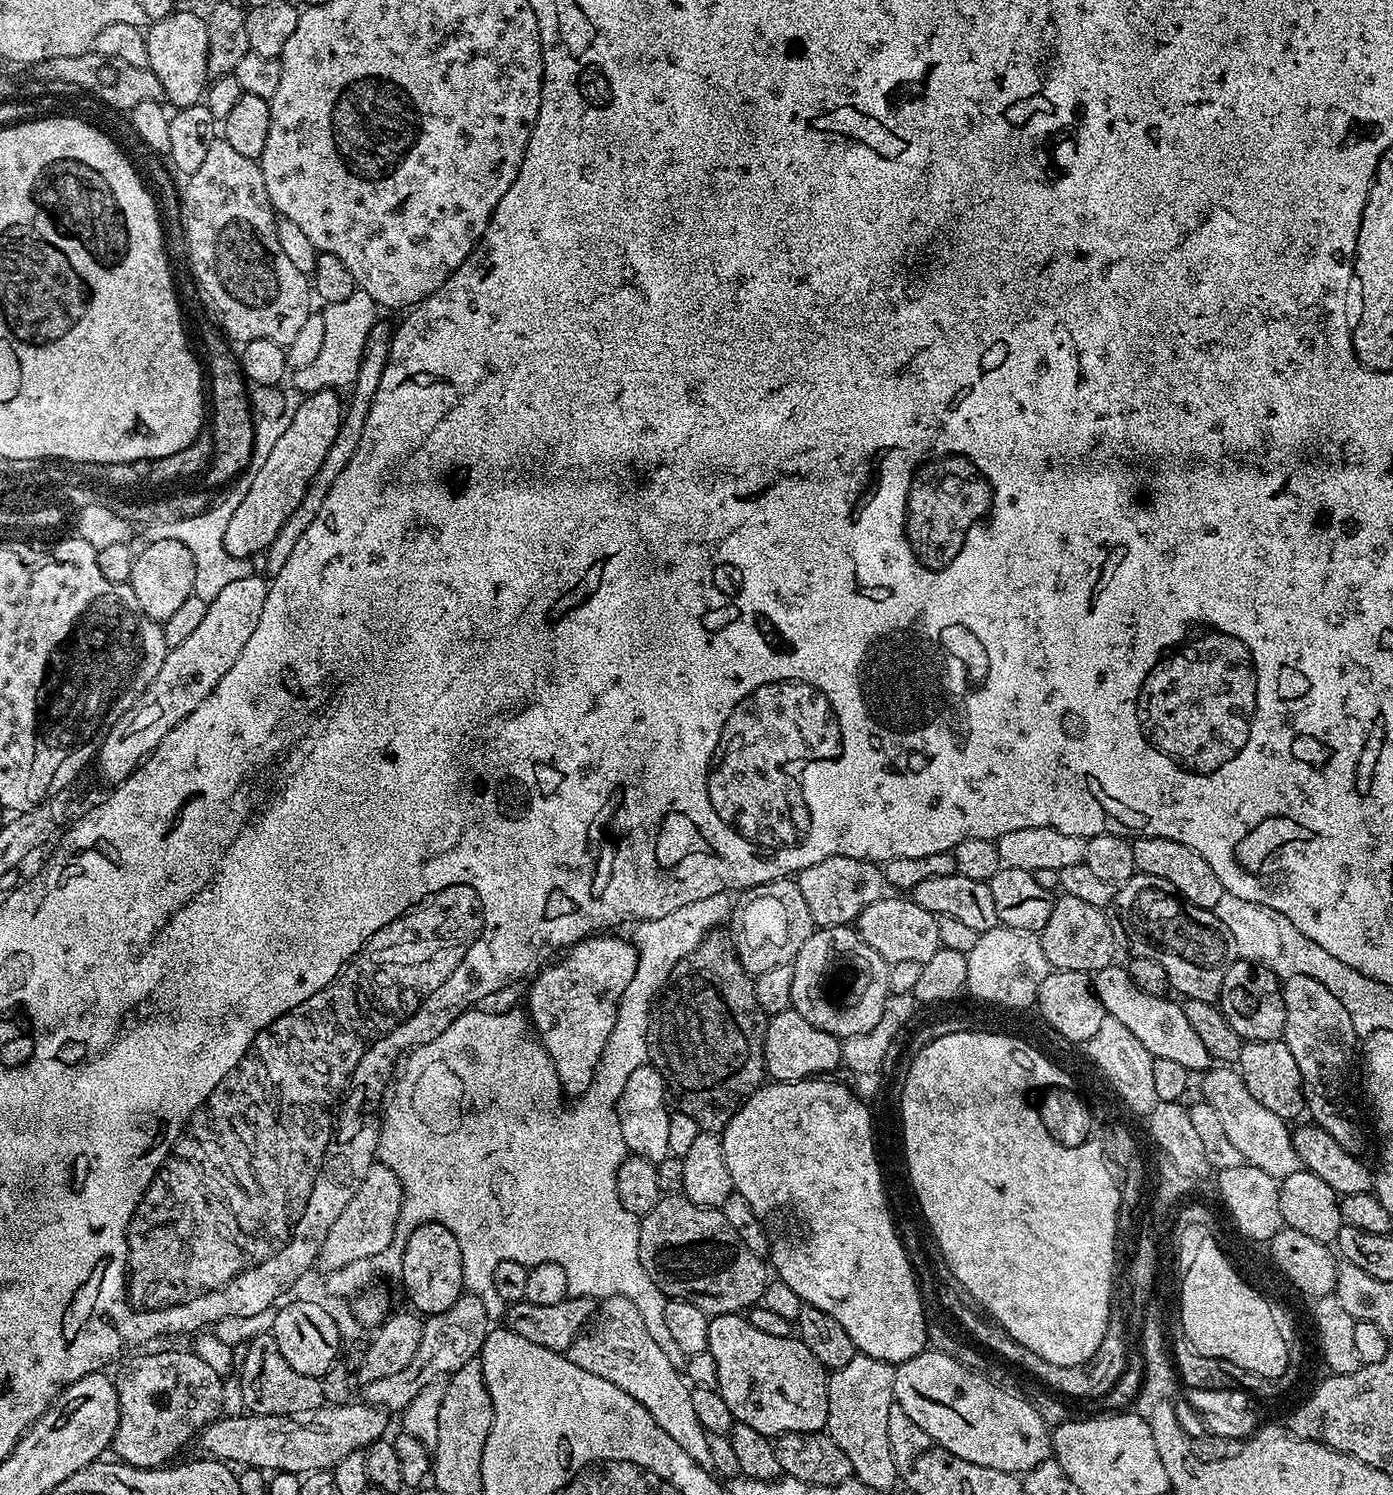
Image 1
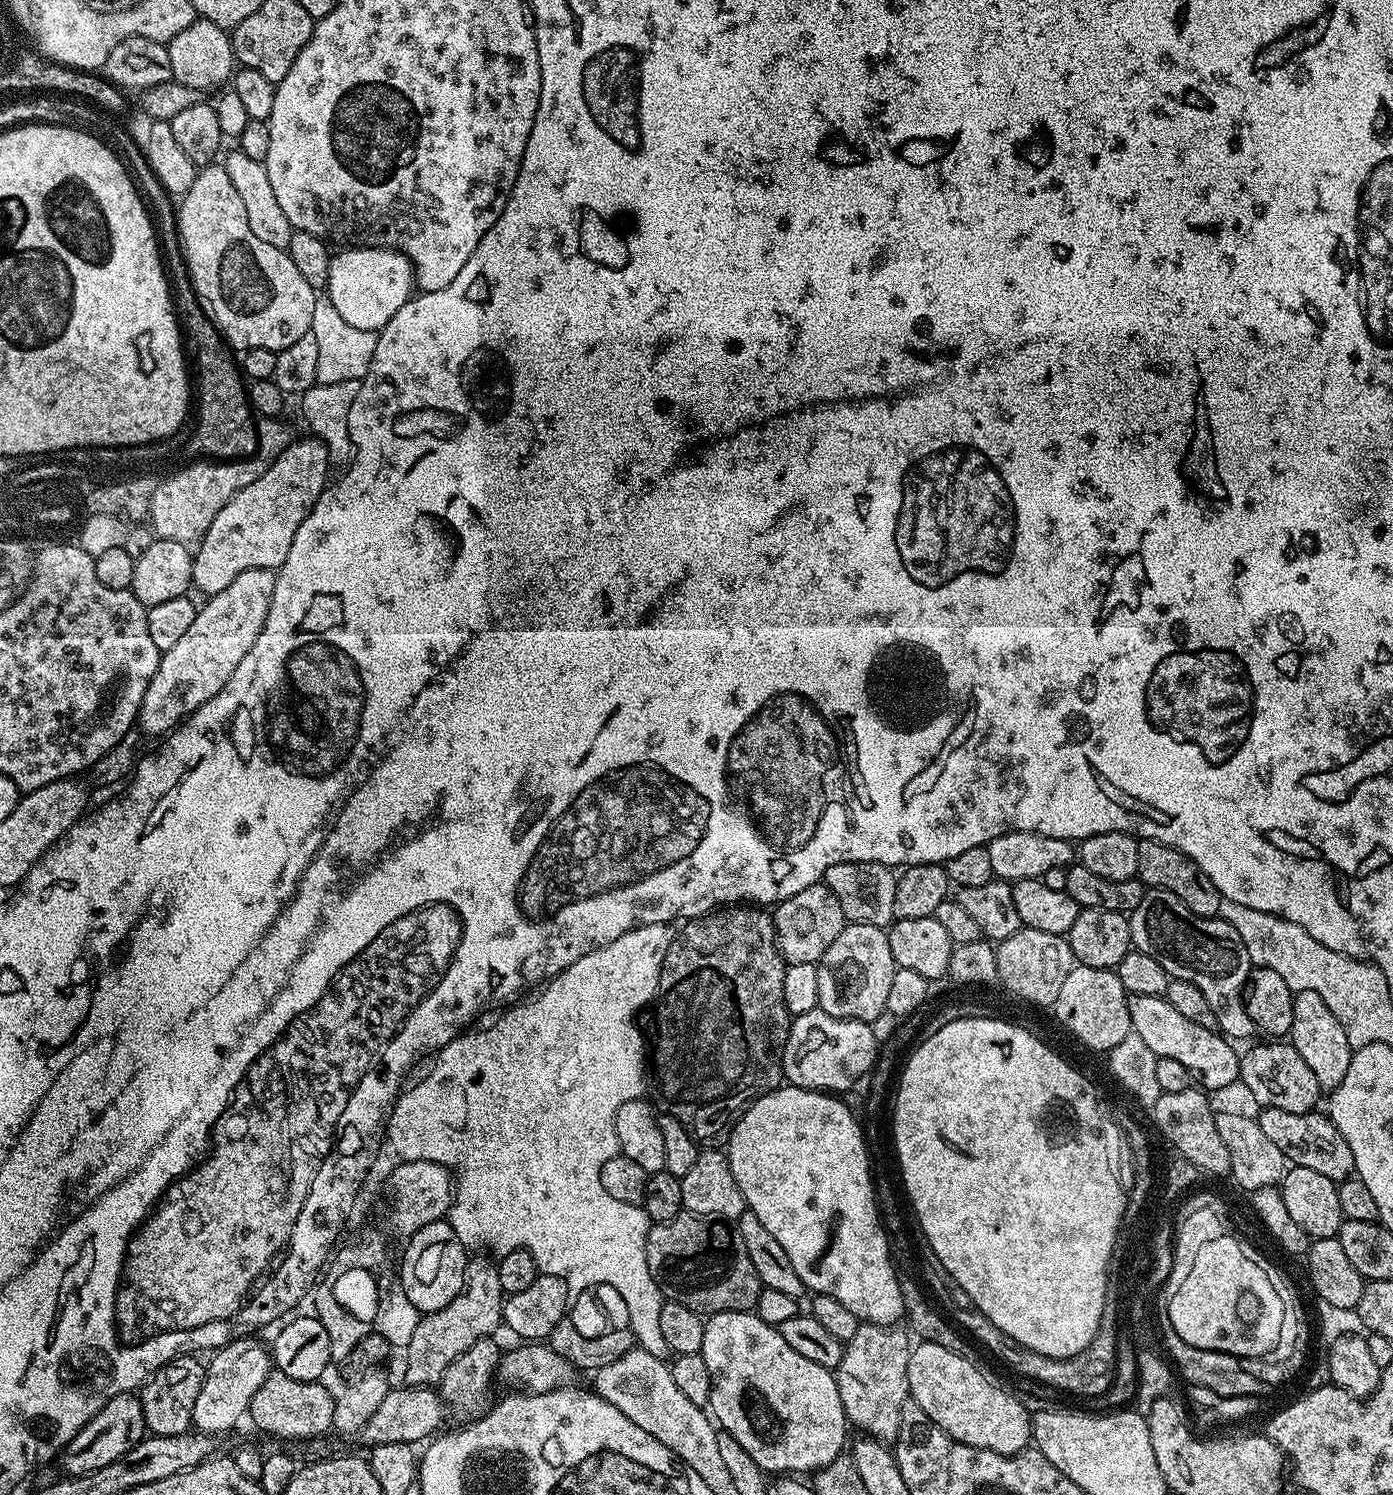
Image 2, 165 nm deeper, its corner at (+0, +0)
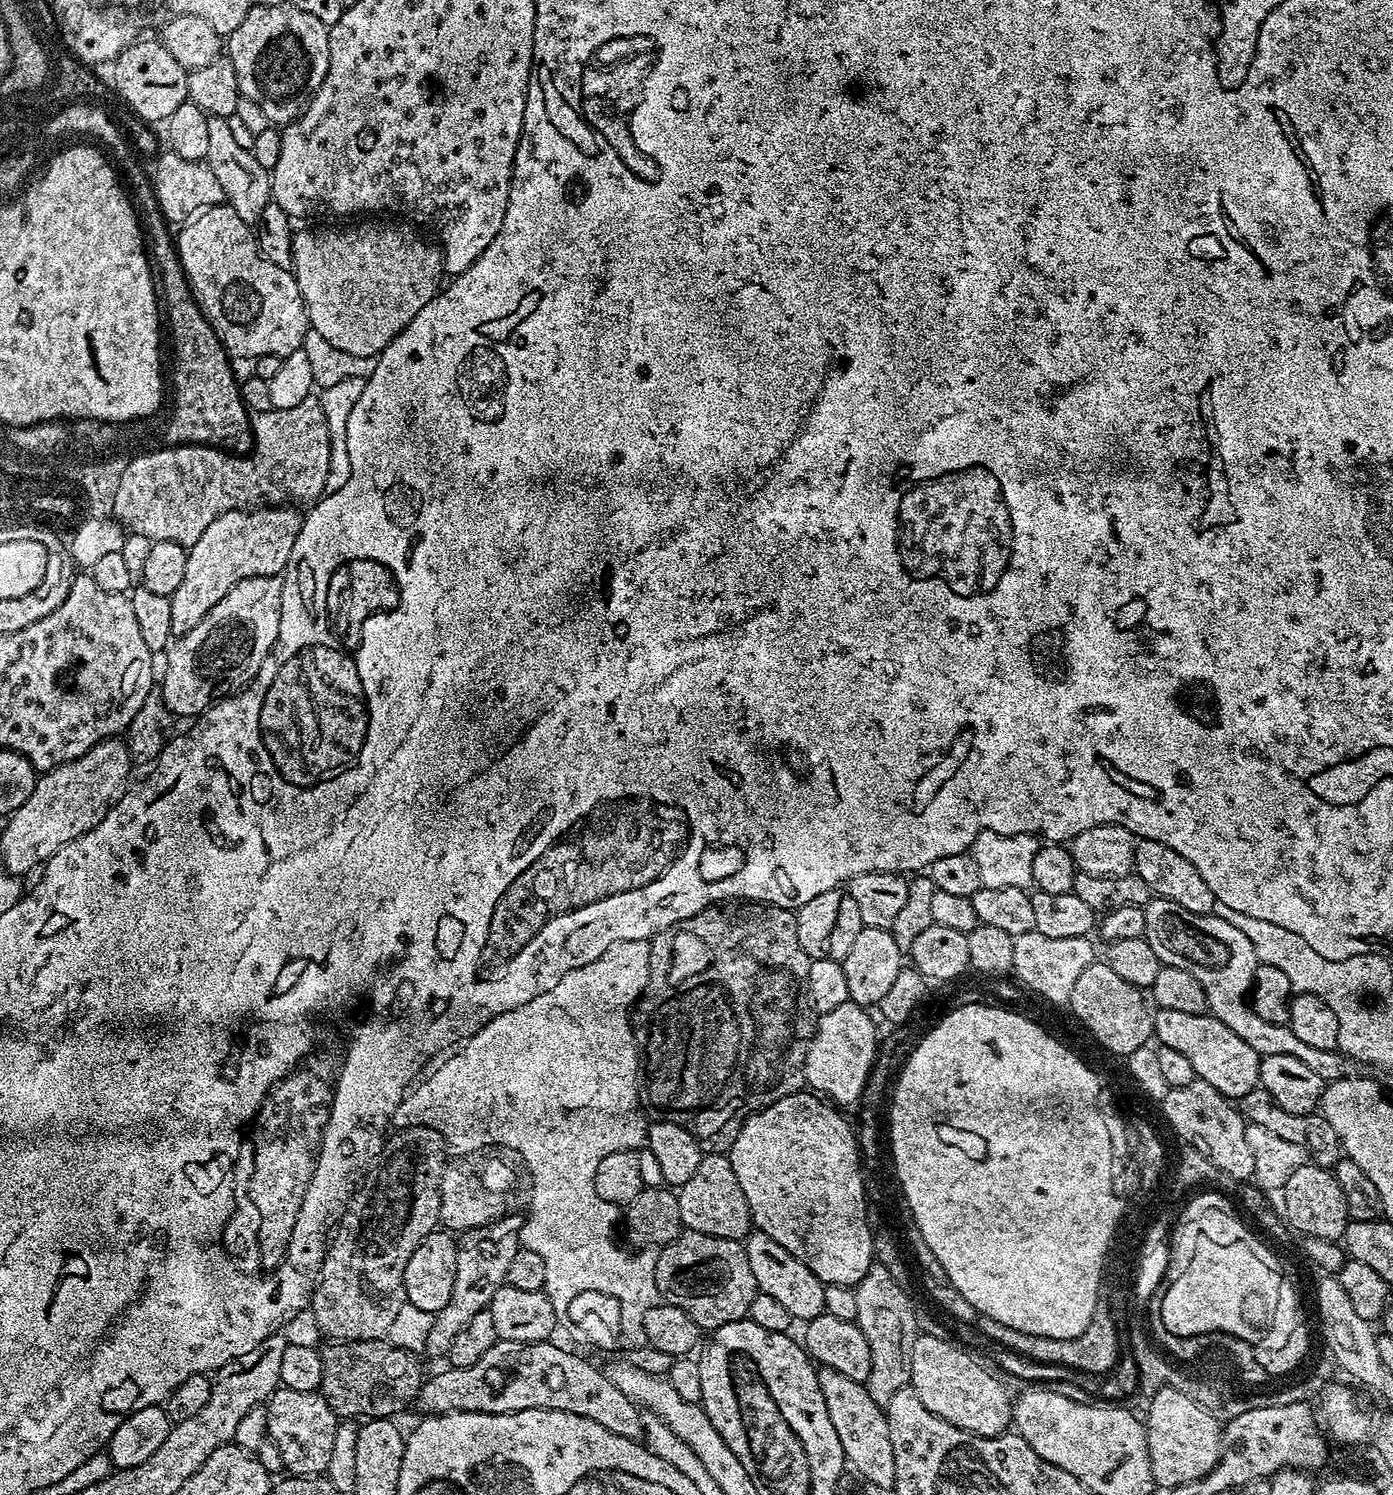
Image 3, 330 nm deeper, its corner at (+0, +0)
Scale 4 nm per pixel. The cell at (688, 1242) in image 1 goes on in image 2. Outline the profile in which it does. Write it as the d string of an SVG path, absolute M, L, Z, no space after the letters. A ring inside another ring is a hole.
M691 1214L653 1223L646 1238L646 1262L662 1295L699 1312L701 1317L707 1318L716 1312L751 1312L758 1302L762 1285L754 1270L754 1262L750 1262L750 1254L746 1254L746 1246L735 1227L727 1223Z

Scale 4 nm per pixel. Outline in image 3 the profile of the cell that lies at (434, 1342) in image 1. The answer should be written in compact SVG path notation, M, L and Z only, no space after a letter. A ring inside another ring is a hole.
M496 1228L470 1229L459 1233L456 1242L458 1270L454 1274L454 1291L450 1293L450 1302L442 1311L435 1313L433 1326L426 1336L427 1354L443 1357L450 1350L458 1330L474 1318L474 1314L485 1311L494 1298L496 1291L506 1282L506 1270L510 1270L508 1260L513 1260L512 1249L519 1250L520 1237L515 1231L497 1231Z

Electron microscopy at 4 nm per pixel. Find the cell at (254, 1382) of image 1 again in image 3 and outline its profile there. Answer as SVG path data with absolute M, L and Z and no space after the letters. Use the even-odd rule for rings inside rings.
M279 1387L266 1401L268 1413L268 1439L277 1444L281 1450L282 1462L285 1469L293 1476L319 1476L327 1473L330 1466L330 1454L334 1450L334 1434L338 1417L334 1410L327 1405L327 1400L319 1391L290 1390Z

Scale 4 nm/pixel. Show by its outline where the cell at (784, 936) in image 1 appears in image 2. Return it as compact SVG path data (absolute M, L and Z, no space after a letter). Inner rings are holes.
M821 882L798 890L790 898L780 901L771 913L772 925L776 928L776 951L785 962L790 964L815 964L822 958L826 946L842 934L846 923L838 898Z

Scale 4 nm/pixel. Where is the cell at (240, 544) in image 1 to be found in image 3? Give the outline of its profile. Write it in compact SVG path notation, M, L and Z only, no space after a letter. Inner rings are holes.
M256 506L251 510L235 508L222 513L188 548L186 578L174 590L170 610L172 635L185 636L238 582L255 576L280 576L290 562L302 516L292 506Z

